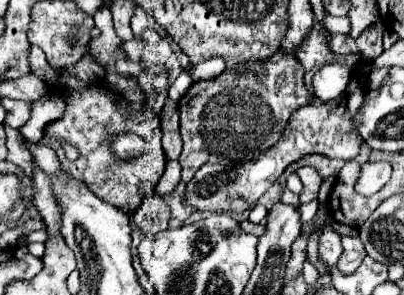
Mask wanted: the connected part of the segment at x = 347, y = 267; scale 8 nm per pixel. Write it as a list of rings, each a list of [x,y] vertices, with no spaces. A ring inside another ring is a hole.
[[[342,237],[342,247],[344,247],[344,253],[338,261],[338,269],[340,269],[340,273],[348,275],[360,267],[366,253],[364,253],[364,245],[358,237]]]

